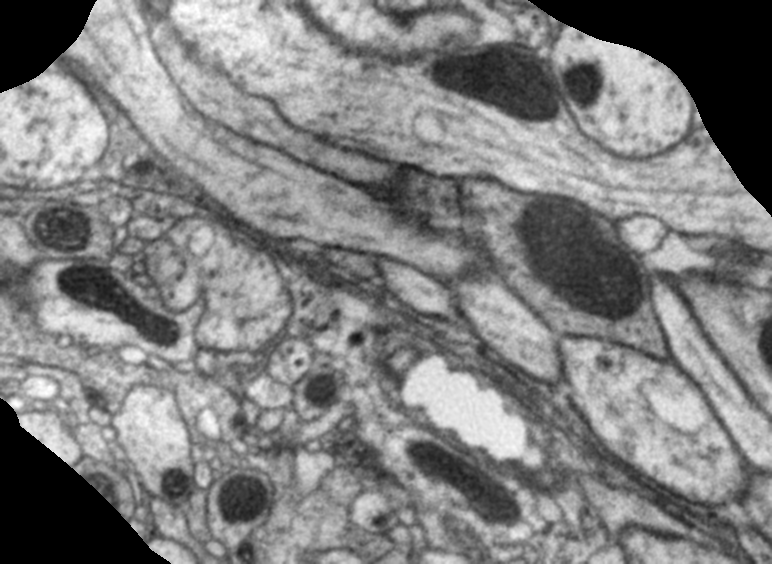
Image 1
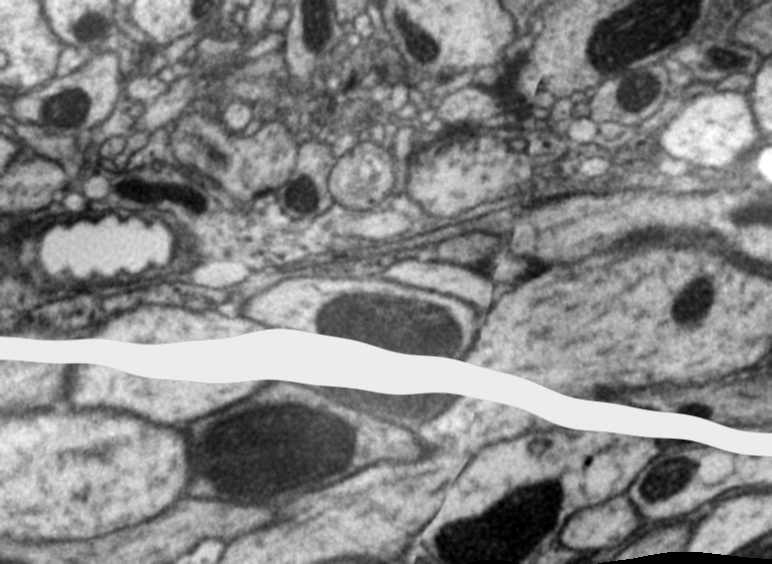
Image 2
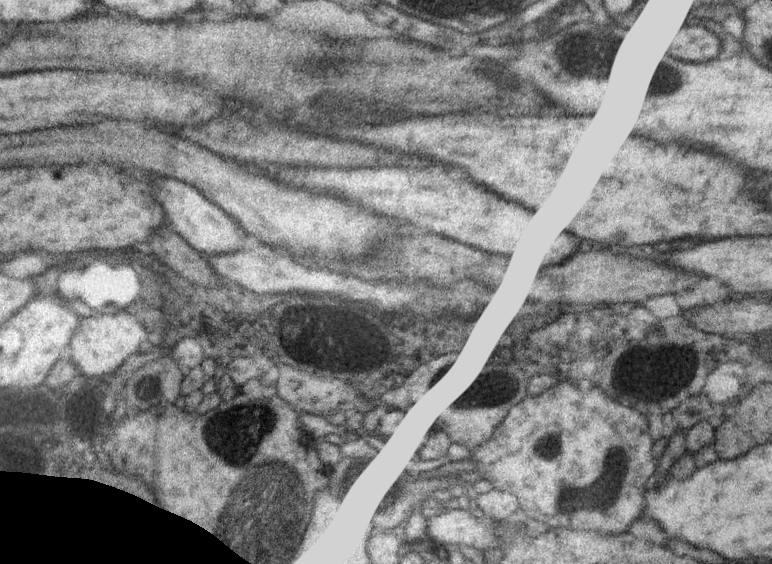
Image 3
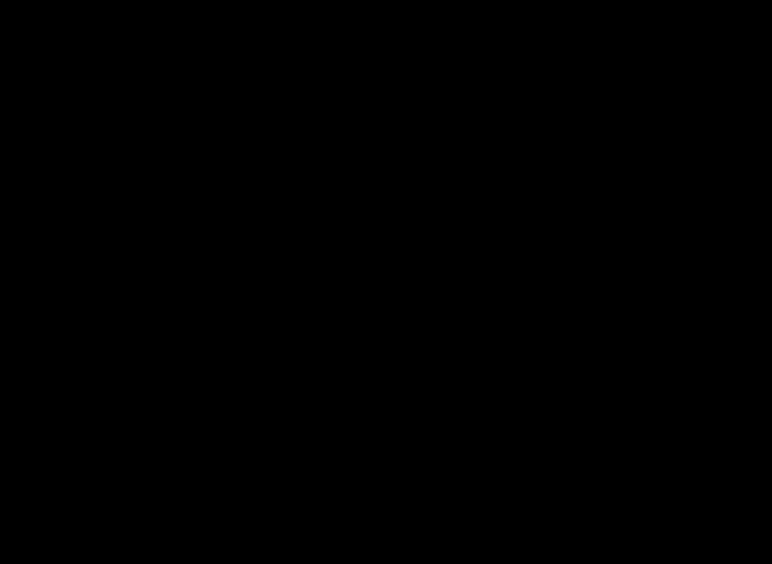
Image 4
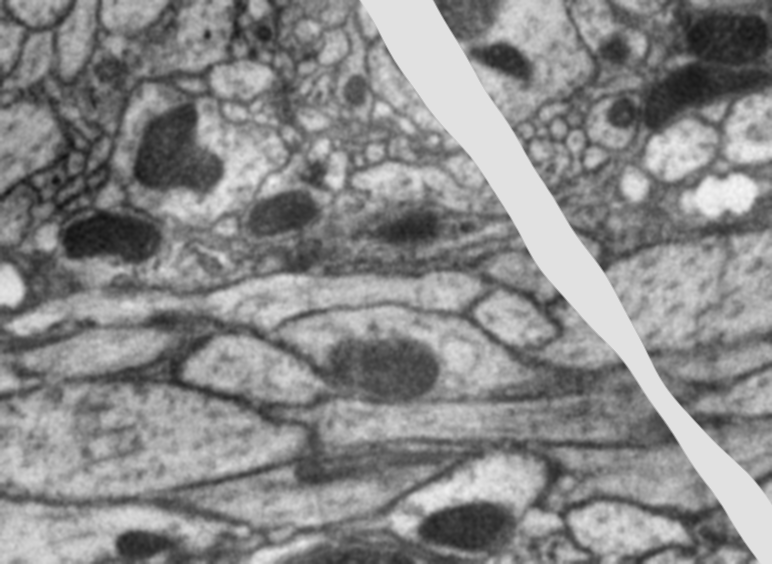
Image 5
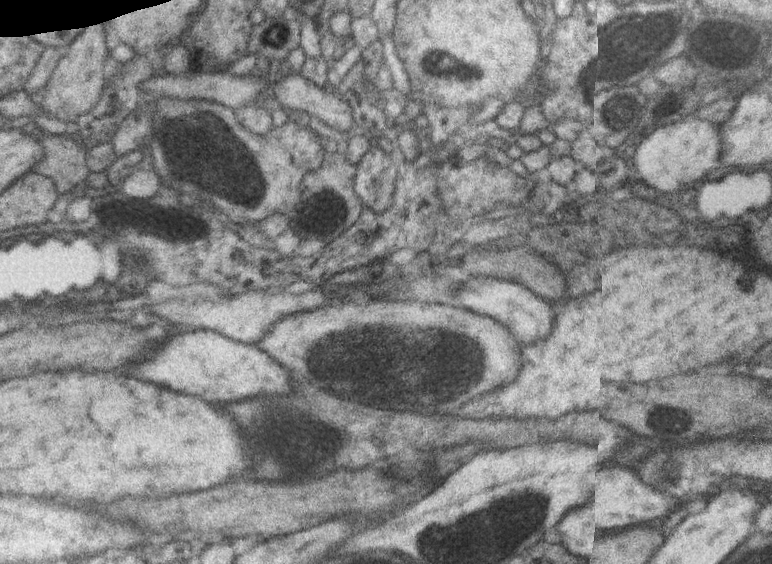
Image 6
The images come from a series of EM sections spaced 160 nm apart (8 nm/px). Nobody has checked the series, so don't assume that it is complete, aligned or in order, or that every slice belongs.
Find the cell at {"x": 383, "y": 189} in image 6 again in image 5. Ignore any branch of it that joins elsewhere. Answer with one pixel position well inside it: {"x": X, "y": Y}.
{"x": 335, "y": 175}

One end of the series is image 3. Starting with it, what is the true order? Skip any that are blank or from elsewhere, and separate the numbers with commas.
3, 5, 6, 2, 1

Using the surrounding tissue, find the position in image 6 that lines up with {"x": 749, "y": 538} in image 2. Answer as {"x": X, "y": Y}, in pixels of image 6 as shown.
{"x": 757, "y": 530}

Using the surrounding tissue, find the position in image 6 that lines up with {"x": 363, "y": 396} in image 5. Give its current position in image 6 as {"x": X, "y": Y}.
{"x": 379, "y": 400}

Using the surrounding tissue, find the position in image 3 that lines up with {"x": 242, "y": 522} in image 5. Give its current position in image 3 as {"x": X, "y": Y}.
{"x": 544, "y": 68}

